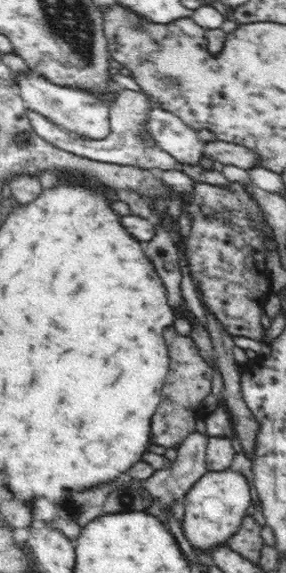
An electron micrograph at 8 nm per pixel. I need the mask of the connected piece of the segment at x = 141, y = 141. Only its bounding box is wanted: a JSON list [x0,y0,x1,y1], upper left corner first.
[26,89,229,186]

